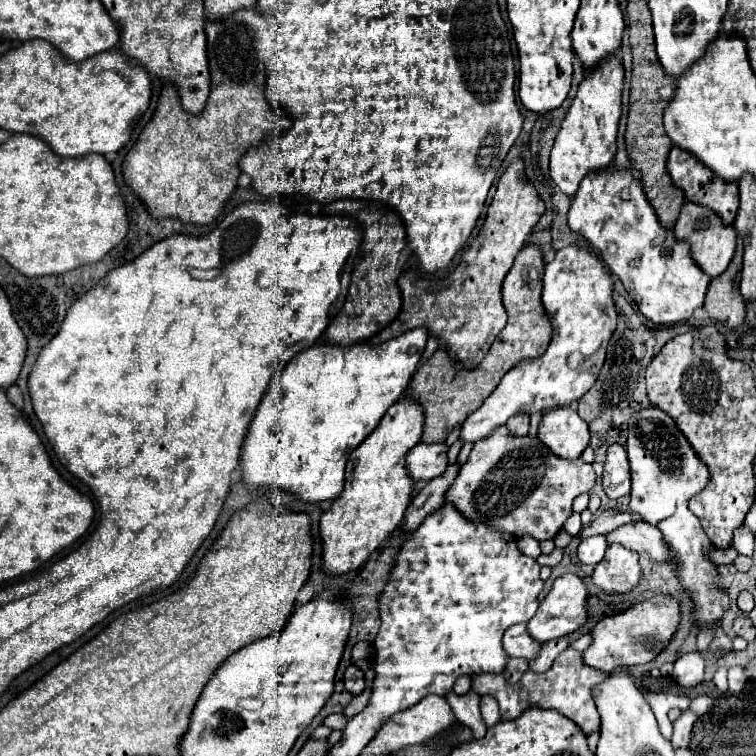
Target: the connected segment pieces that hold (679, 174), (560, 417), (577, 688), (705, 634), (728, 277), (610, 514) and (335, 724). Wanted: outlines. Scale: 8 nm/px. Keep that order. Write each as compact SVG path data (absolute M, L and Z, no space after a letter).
M672 148L670 156L668 156L668 174L672 178L672 182L676 184L676 188L680 188L682 192L686 192L686 202L696 202L704 208L714 210L724 224L732 224L738 212L738 186L736 184L728 184L724 180L720 180L718 176L714 176L704 164L700 164L692 154L680 150L680 148Z
M574 408L548 410L538 428L538 438L552 450L554 456L564 460L576 460L584 452L590 440L588 424L578 416Z
M568 648L568 650L560 652L560 656L554 660L552 668L548 672L544 672L544 674L528 672L514 686L508 686L502 676L488 676L488 674L474 676L472 678L472 690L476 694L480 694L480 696L484 696L484 694L494 696L498 700L498 704L500 704L502 720L512 720L512 718L520 716L522 710L530 708L530 706L552 708L552 710L558 710L568 720L572 720L588 736L588 734L600 730L600 714L598 714L596 706L594 706L592 688L594 688L594 684L600 684L606 678L608 678L608 672L600 672L596 668L586 666L582 662L582 658L580 658L580 652Z
M650 406L632 416L628 426L628 442L626 452L630 456L630 472L632 472L632 494L630 494L630 510L636 510L644 522L654 524L672 552L672 566L682 590L694 602L694 624L698 628L698 650L708 650L716 628L722 616L730 608L730 596L722 586L722 576L718 566L710 560L710 552L714 544L704 534L700 520L688 510L688 500L702 492L708 486L710 472L696 456L694 448L688 444L680 428L676 428L674 420L666 416L666 412Z
M738 240L736 254L726 272L722 272L722 276L710 282L704 300L704 310L708 312L708 318L712 318L714 322L728 330L742 326L746 316L746 302L738 292L740 268L742 268L742 240Z
M608 509L602 512L589 526L580 533L581 540L595 535L606 535L619 526L632 522L630 514L616 509Z
M344 712L330 714L330 716L326 716L326 720L324 720L324 726L328 726L330 730L340 730L340 732L346 728L346 724L348 724L348 718L346 718Z

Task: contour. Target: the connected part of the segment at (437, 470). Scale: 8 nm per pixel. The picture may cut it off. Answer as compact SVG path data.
M416 444L406 454L406 470L414 482L430 482L446 470L446 446L444 444Z

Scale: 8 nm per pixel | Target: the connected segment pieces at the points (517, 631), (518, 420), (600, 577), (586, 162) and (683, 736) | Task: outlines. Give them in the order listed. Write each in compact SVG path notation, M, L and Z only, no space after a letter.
M516 624L516 626L508 628L504 632L502 644L504 644L504 650L508 656L526 658L526 660L532 660L536 656L536 652L540 650L540 644L528 636L526 624Z
M516 414L516 416L512 416L510 420L508 420L508 430L512 432L512 434L516 434L516 436L524 436L526 432L528 432L528 422L530 422L530 418L528 416L520 416L520 414Z
M612 544L606 550L604 560L594 568L592 582L606 594L624 596L632 592L642 582L642 566L638 562L638 554L622 548L620 544Z
M610 56L596 68L596 72L586 74L586 78L578 88L576 98L572 100L572 106L562 122L562 130L558 132L554 148L550 152L550 178L570 198L574 198L586 174L608 168L616 156L622 84L624 84L622 62L618 56Z
M684 710L682 716L674 722L674 734L672 734L672 746L680 748L680 746L688 746L690 738L692 738L692 726L696 722L696 716L690 710Z

